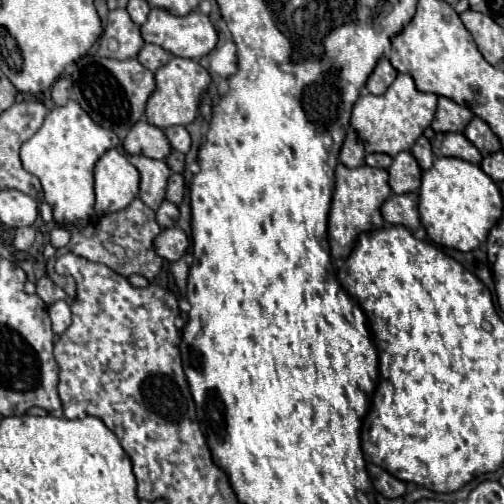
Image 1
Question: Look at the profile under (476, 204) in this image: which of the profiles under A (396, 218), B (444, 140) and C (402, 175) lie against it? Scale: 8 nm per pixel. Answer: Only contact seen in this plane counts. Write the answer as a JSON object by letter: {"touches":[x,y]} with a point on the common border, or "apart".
{"A":{"touches":[418,211]},"B":{"touches":[457,158]},"C":{"touches":[421,181]}}

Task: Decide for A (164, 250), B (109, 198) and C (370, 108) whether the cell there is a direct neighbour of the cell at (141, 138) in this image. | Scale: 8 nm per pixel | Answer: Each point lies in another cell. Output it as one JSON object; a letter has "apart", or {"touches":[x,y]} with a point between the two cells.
{"A":"apart","B":{"touches":[123,151]},"C":"apart"}

